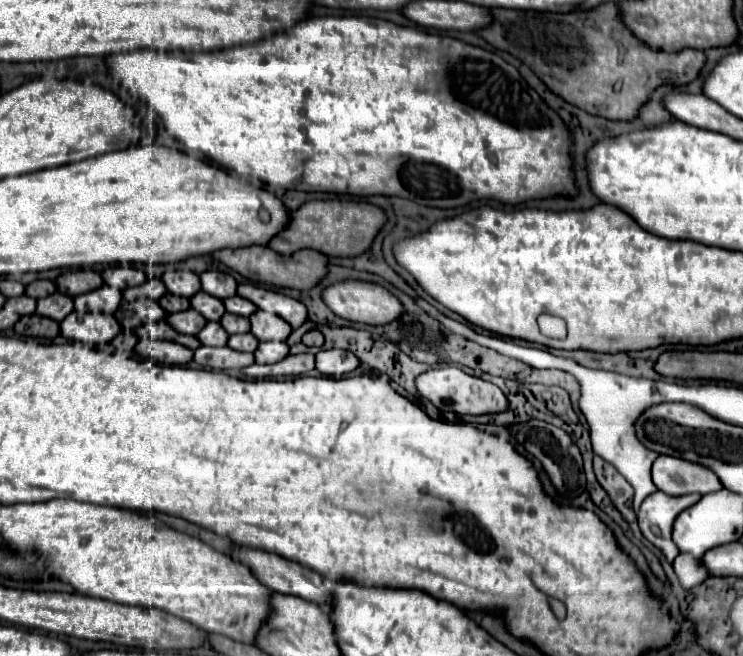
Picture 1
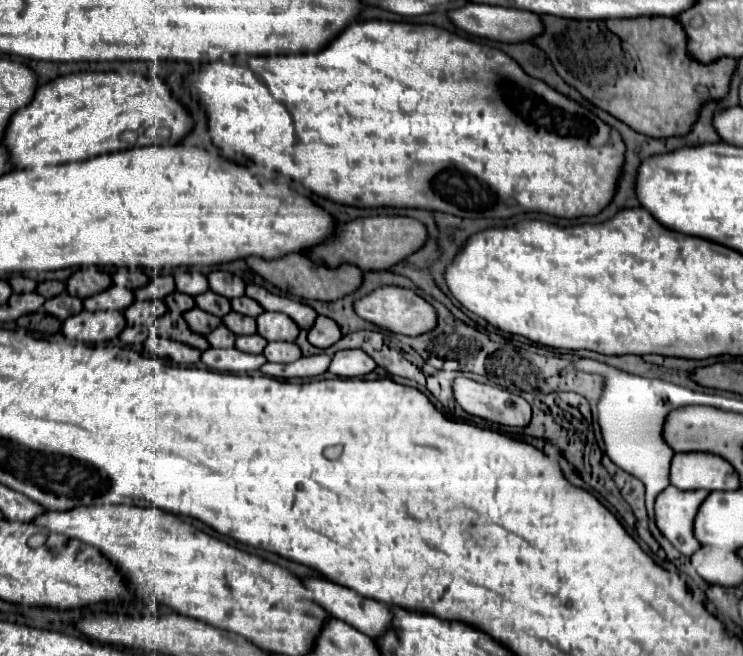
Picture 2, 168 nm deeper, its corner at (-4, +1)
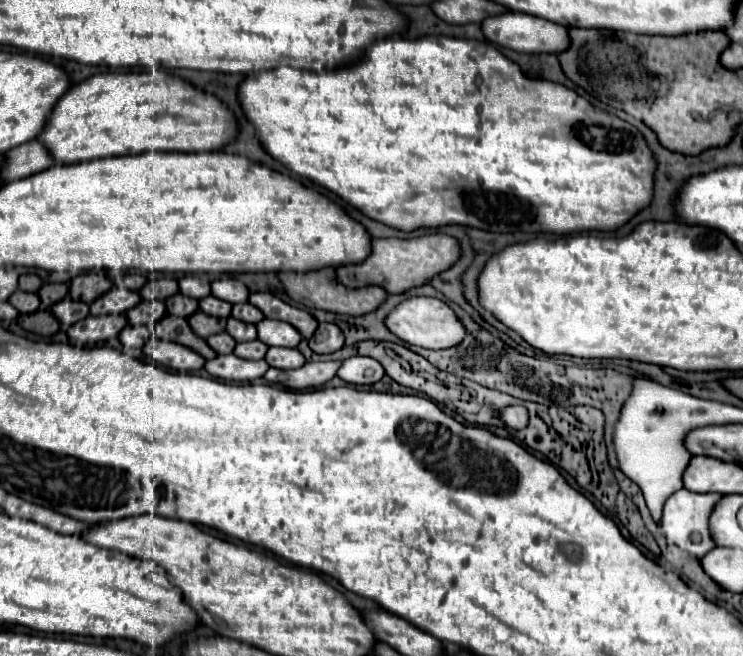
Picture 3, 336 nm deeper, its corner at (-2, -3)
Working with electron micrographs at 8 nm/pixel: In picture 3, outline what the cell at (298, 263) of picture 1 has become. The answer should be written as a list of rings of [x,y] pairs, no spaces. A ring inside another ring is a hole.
[[[322,268],[322,270],[310,270],[310,272],[280,272],[278,280],[282,282],[286,294],[298,302],[304,304],[306,308],[320,308],[336,314],[366,314],[374,308],[378,308],[386,300],[386,292],[380,286],[362,286],[362,288],[346,288],[336,282],[334,270],[332,268]]]

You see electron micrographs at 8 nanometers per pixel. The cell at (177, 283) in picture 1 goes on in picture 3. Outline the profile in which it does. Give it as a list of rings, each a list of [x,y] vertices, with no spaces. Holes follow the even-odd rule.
[[[186,274],[178,280],[180,294],[190,298],[206,298],[210,296],[210,276],[208,274]]]

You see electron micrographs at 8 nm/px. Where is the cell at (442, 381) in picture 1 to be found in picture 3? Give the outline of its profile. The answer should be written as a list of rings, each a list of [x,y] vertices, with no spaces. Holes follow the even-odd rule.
[[[504,406],[504,408],[498,408],[496,416],[508,428],[514,428],[514,430],[522,430],[528,424],[528,410],[524,406]]]

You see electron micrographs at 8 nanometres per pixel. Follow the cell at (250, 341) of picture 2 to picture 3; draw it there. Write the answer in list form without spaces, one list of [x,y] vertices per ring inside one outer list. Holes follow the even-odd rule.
[[[252,340],[252,342],[240,342],[240,344],[236,344],[234,354],[240,356],[240,358],[246,358],[246,360],[260,360],[260,358],[264,358],[266,350],[268,350],[268,346],[264,342]]]

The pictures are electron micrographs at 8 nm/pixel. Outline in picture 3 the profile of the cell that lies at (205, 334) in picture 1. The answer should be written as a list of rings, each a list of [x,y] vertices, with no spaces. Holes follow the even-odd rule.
[[[220,332],[220,334],[214,334],[210,338],[206,338],[206,342],[210,344],[210,348],[216,352],[216,354],[230,354],[236,346],[236,340],[230,338],[226,332]]]

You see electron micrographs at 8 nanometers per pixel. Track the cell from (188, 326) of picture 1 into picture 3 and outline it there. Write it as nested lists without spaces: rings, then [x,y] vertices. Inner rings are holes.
[[[194,312],[190,316],[190,328],[194,328],[194,332],[202,338],[208,338],[212,334],[218,334],[222,330],[226,330],[226,320],[224,318],[214,318],[214,316],[206,316],[204,312]]]

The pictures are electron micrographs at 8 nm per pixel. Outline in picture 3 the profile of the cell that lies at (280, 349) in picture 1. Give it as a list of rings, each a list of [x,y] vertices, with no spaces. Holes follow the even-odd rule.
[[[272,346],[266,352],[266,362],[274,368],[280,370],[290,370],[290,368],[300,368],[306,360],[304,356],[298,352],[298,348],[282,348],[282,346]]]

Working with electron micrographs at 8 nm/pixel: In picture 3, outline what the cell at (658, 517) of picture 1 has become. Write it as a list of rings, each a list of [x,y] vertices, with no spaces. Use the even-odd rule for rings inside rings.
[[[680,488],[678,492],[674,492],[666,500],[664,510],[662,510],[662,520],[660,520],[660,530],[666,536],[666,540],[686,550],[694,558],[702,558],[706,552],[710,552],[714,548],[714,542],[708,534],[708,516],[720,498],[722,496],[718,494],[698,494],[686,488]]]

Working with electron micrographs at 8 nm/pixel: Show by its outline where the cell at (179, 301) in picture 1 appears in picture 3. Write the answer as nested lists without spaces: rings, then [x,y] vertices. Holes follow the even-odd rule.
[[[182,294],[170,296],[164,304],[166,304],[166,312],[168,314],[182,316],[182,318],[188,318],[190,314],[194,314],[198,310],[198,302],[196,300],[190,300],[188,296],[182,296]]]

